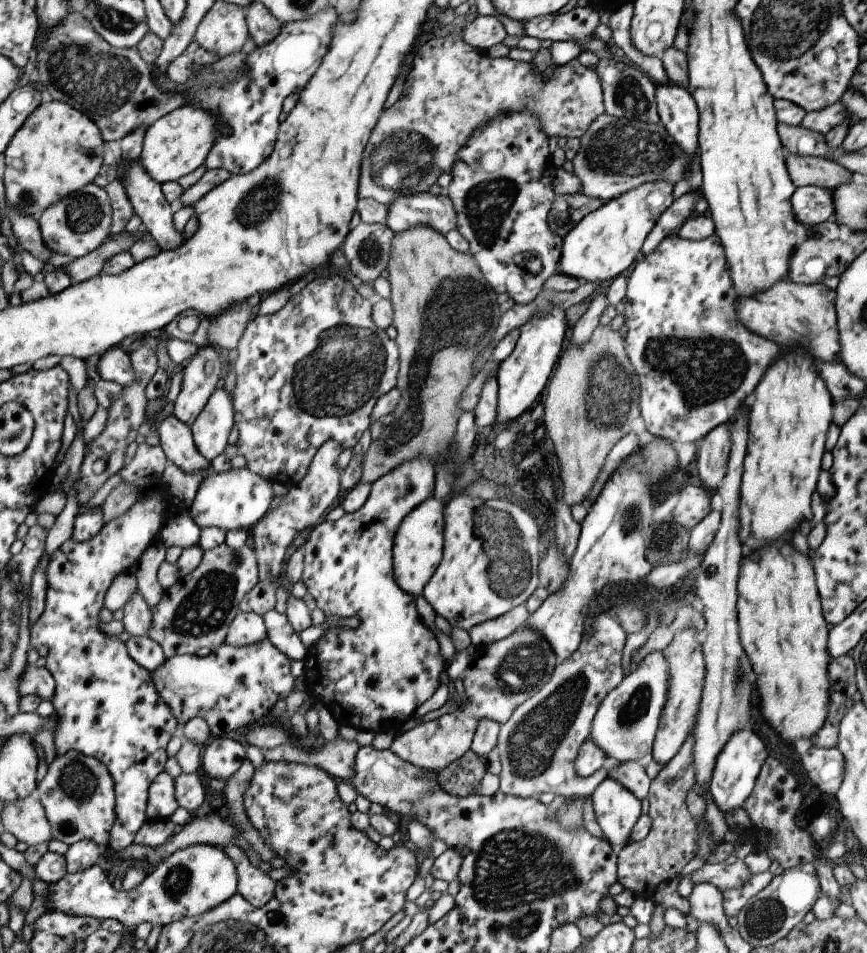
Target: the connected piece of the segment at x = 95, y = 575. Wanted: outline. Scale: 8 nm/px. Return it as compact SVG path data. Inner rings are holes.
M153 476L152 479L155 480L155 482L148 482L150 489L146 494L147 498L145 498L145 500L133 502L133 506L131 506L123 516L117 516L117 518L105 522L99 529L99 532L95 534L95 536L89 538L87 542L75 542L75 540L69 538L69 540L65 540L55 552L52 552L49 555L49 562L47 562L47 568L45 568L46 593L43 612L41 612L41 616L33 622L33 626L31 626L29 630L29 647L34 649L41 645L47 647L47 649L42 652L45 656L44 667L49 671L49 674L51 674L55 682L53 698L50 700L53 705L53 713L57 716L57 728L55 728L55 734L53 734L55 753L65 754L67 750L75 750L75 752L81 752L81 754L85 754L85 756L94 757L95 760L103 762L103 765L107 768L107 772L109 772L109 775L111 776L115 796L115 809L113 810L113 812L115 812L115 820L113 820L113 824L111 824L111 829L109 830L107 848L113 853L121 852L123 848L127 848L129 844L132 844L133 836L135 836L137 830L143 825L143 822L147 820L145 817L145 810L147 806L149 784L155 779L155 776L164 772L164 765L167 760L167 755L165 753L166 746L169 739L175 734L178 734L179 727L167 704L163 704L163 700L157 696L157 692L155 692L155 688L153 688L153 682L151 682L150 674L145 668L141 668L141 666L127 654L124 642L117 640L117 638L109 638L109 636L100 631L101 622L99 622L98 618L99 610L103 608L105 592L107 592L107 588L109 588L109 584L111 584L113 578L121 571L133 570L135 564L139 560L139 556L143 554L143 550L145 550L147 546L155 546L155 544L160 543L159 530L161 530L168 515L173 511L170 499L171 494L167 491L167 486L165 486L162 476Z

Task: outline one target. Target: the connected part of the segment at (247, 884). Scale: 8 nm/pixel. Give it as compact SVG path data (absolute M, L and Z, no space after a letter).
M223 844L219 846L225 856L233 862L236 868L238 884L236 892L253 907L264 906L273 896L274 881L261 872L257 867L251 866L243 850L236 845Z

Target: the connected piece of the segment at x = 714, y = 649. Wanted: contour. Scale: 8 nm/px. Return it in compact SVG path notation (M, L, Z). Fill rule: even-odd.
M739 409L735 416L729 420L732 422L730 428L730 451L726 466L725 476L722 478L721 485L715 490L722 500L722 509L720 511L720 525L715 531L713 540L709 543L705 554L700 560L697 571L695 572L695 581L693 585L694 594L699 597L702 602L705 618L705 629L701 635L700 648L704 655L704 679L700 701L696 712L696 722L693 728L693 748L691 748L691 768L693 769L693 784L696 788L703 788L704 791L709 790L709 780L713 774L715 758L721 752L721 748L725 746L725 742L731 738L733 732L737 730L745 730L750 728L749 718L749 694L755 682L755 676L751 672L751 666L745 658L745 652L739 642L738 626L736 622L736 598L738 590L736 589L736 580L738 579L740 563L743 558L743 550L738 539L738 498L739 484L741 484L741 462L745 456L745 444L748 433L748 418L747 414L743 416Z

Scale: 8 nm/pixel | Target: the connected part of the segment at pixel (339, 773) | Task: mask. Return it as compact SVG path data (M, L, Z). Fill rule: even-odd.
M341 736L326 742L318 750L297 748L283 744L263 752L264 761L284 761L317 767L336 781L351 781L353 778L353 760L358 745L355 741L346 741Z

